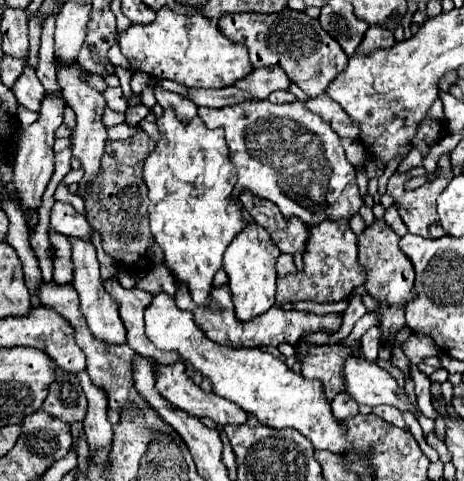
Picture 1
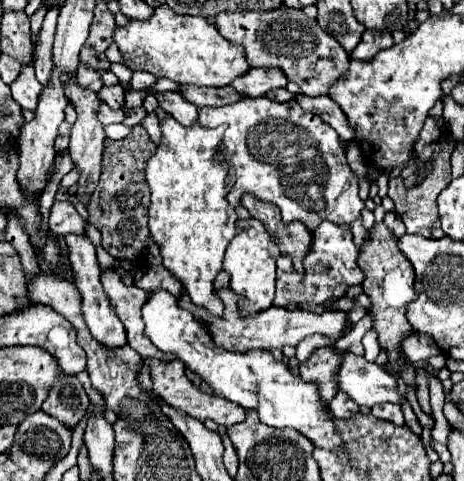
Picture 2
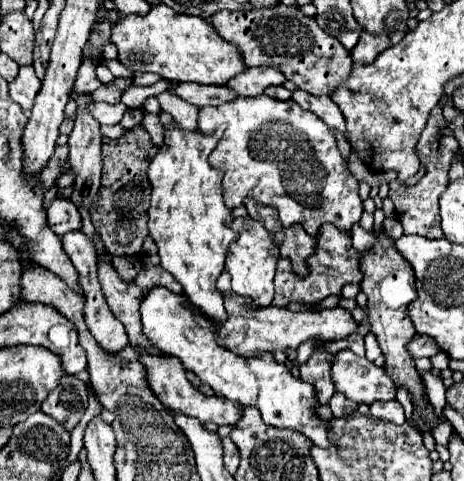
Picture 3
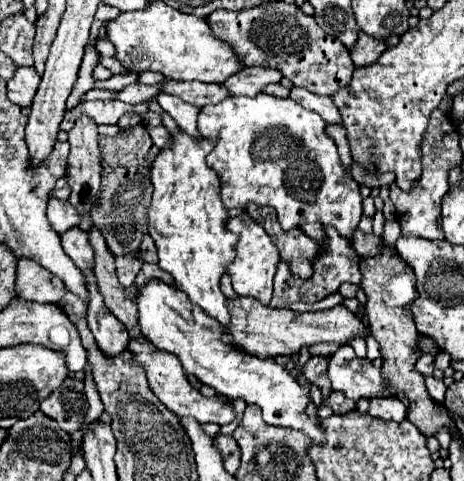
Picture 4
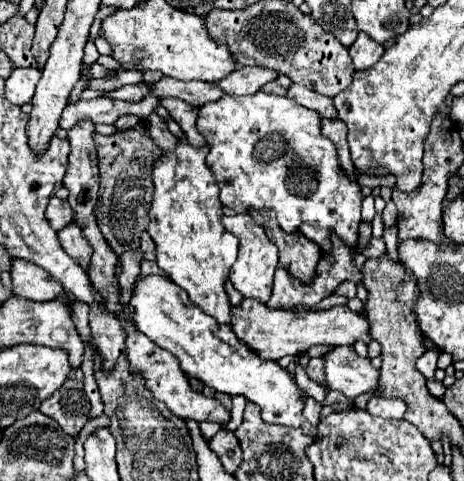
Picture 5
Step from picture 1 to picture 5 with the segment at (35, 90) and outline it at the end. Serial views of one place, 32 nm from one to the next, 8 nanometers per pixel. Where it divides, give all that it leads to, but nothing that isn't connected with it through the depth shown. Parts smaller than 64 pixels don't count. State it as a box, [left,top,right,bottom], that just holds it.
[6,68,40,104]

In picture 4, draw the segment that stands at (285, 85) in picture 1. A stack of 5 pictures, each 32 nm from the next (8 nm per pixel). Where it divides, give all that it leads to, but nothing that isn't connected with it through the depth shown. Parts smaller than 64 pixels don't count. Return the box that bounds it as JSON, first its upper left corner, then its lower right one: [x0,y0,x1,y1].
[224,68,282,96]

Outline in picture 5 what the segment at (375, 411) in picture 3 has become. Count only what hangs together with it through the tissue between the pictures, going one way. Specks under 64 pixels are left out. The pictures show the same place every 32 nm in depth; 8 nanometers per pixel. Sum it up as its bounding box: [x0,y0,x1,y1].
[368,398,406,420]

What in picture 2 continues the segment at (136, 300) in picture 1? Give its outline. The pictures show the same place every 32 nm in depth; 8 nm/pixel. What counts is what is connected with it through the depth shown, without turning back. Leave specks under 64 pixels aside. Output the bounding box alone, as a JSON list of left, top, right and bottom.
[102,272,176,360]

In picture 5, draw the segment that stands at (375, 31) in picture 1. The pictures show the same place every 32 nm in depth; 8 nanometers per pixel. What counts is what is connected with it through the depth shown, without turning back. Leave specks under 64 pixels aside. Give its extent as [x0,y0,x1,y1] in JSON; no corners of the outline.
[350,32,384,70]

